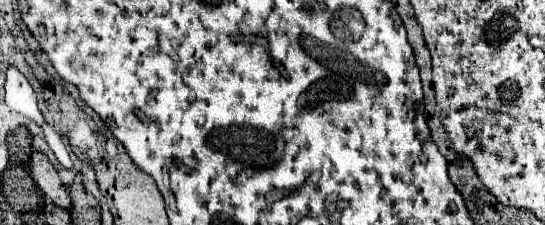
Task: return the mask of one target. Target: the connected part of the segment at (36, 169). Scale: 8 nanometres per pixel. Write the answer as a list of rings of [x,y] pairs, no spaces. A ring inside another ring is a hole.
[[[34,151],[30,155],[30,175],[34,179],[34,183],[38,185],[38,189],[50,199],[54,201],[54,205],[68,209],[70,207],[70,195],[68,189],[60,183],[58,173],[54,171],[54,167],[50,165],[50,161],[46,159],[44,153]]]

